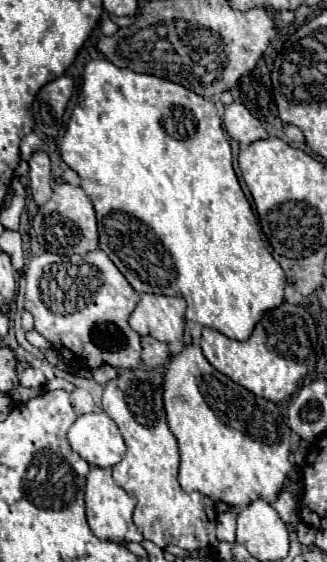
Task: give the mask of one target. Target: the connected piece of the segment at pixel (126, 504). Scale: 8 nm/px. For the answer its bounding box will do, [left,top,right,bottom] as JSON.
[86,466,142,542]

